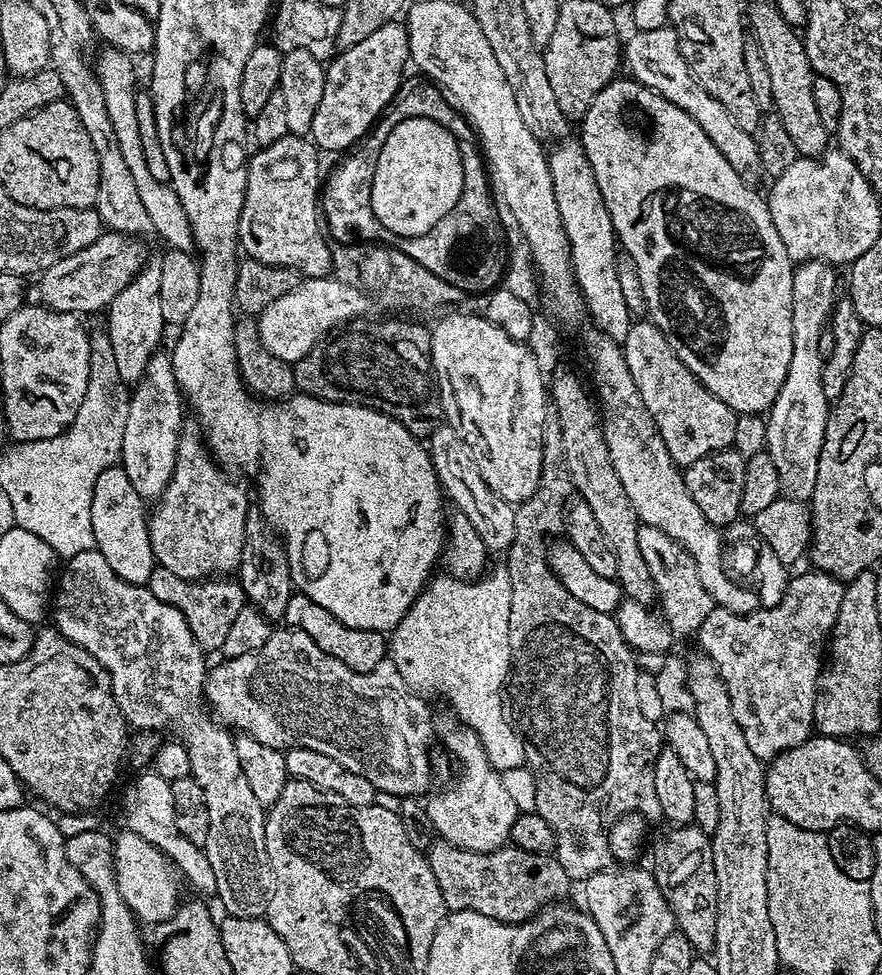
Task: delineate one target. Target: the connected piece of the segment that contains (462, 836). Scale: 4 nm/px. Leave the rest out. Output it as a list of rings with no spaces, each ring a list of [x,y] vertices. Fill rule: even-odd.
[[[452,722],[444,732],[444,744],[461,764],[460,777],[449,788],[433,791],[427,797],[428,821],[432,823],[433,833],[448,844],[471,852],[493,852],[505,847],[518,813],[510,794],[502,786],[500,773],[490,758],[486,758],[478,734],[472,728]]]

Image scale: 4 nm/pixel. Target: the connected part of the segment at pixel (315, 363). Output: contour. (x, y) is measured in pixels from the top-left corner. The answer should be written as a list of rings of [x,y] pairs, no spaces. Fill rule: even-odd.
[[[353,318],[329,332],[312,347],[306,358],[294,365],[293,382],[305,396],[358,402],[411,429],[415,429],[416,424],[435,425],[441,419],[439,416],[444,412],[444,404],[436,385],[438,373],[432,366],[429,336],[427,327],[407,324],[404,320]]]

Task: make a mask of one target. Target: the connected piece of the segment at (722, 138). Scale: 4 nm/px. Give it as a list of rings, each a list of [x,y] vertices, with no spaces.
[[[665,26],[658,30],[633,31],[631,35],[629,40],[627,37],[622,48],[622,60],[626,68],[632,71],[629,72],[631,79],[639,84],[645,84],[662,98],[674,102],[674,106],[686,110],[686,114],[690,114],[690,118],[694,118],[694,122],[698,122],[698,126],[706,130],[706,138],[710,138],[710,142],[714,142],[714,146],[722,150],[722,158],[730,162],[734,174],[738,174],[742,182],[753,186],[759,185],[760,176],[765,175],[765,170],[762,158],[758,158],[755,135],[742,130],[742,126],[738,126],[738,122],[734,122],[734,118],[726,114],[726,106],[722,106],[722,102],[718,102],[694,78],[686,58],[680,52],[680,39],[675,28]]]

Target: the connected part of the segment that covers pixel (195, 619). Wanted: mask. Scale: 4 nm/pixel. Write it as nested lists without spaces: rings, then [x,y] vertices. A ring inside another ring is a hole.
[[[159,566],[153,567],[147,585],[150,594],[170,606],[174,606],[186,618],[186,626],[190,626],[190,634],[198,642],[205,654],[220,652],[222,642],[226,642],[226,633],[234,623],[234,614],[246,606],[244,591],[236,578],[201,578],[198,580],[182,580],[179,572],[173,572]]]

